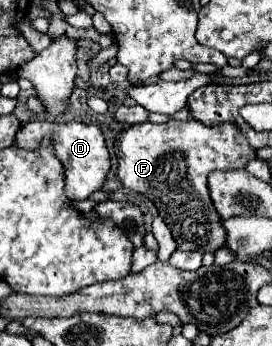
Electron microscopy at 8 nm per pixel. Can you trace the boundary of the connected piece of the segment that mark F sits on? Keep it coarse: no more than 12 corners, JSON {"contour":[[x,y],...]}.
{"contour":[[230,123],[128,127],[124,187],[152,199],[182,251],[224,245],[206,177],[254,149]]}

